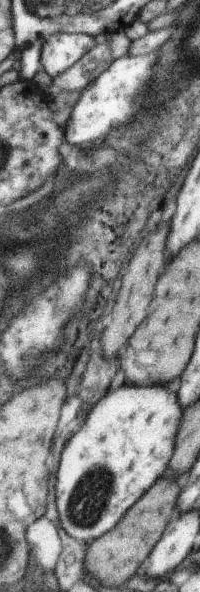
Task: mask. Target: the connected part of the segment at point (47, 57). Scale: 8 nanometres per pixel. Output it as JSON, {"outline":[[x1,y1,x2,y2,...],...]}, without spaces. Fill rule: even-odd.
{"outline":[[59,32,49,37,43,45,41,51,42,67,54,78,69,69,95,46,95,38,89,34]]}

